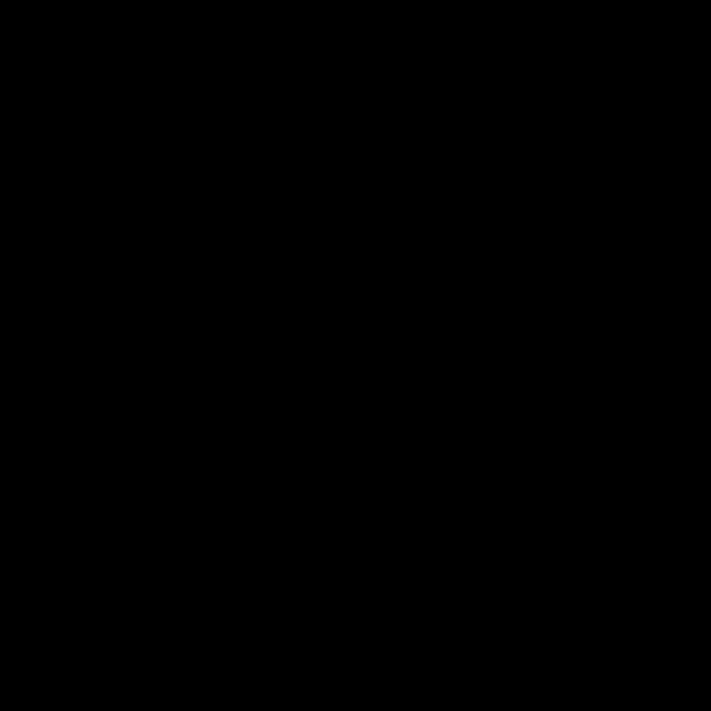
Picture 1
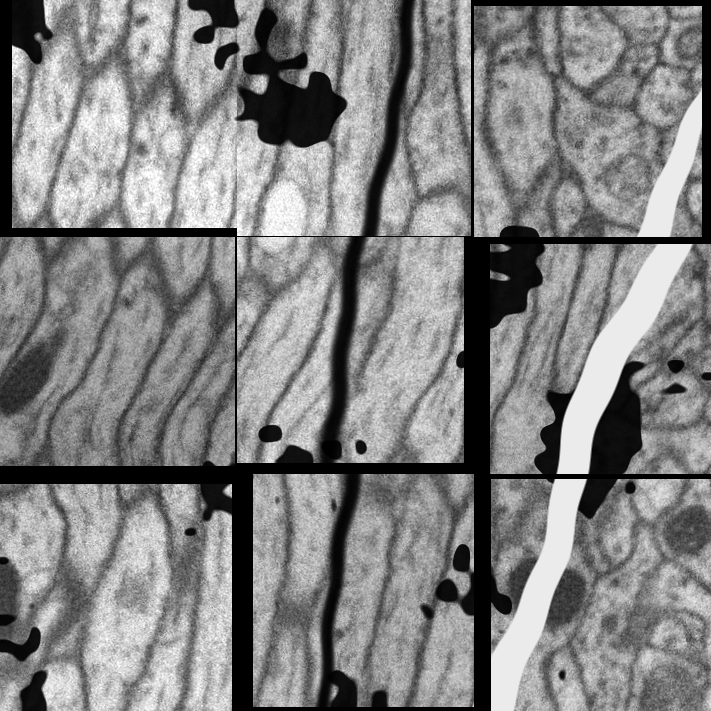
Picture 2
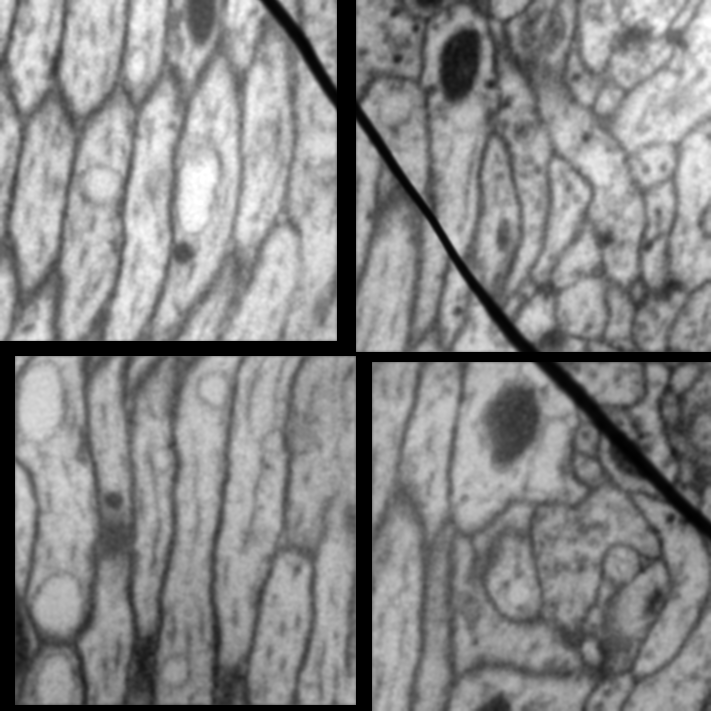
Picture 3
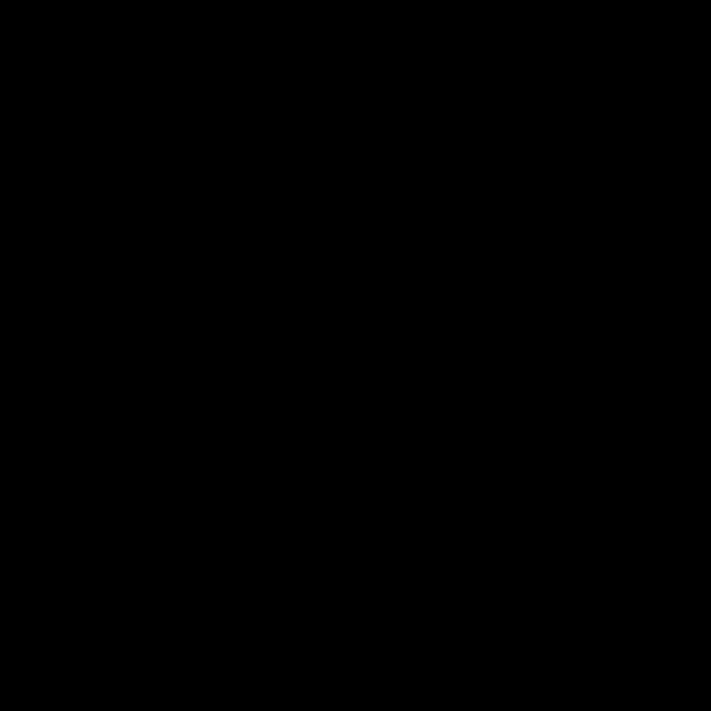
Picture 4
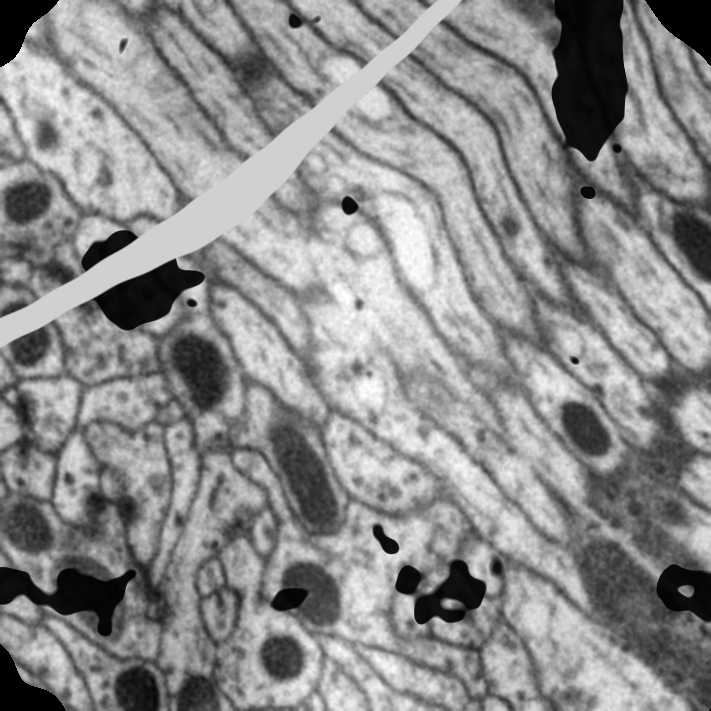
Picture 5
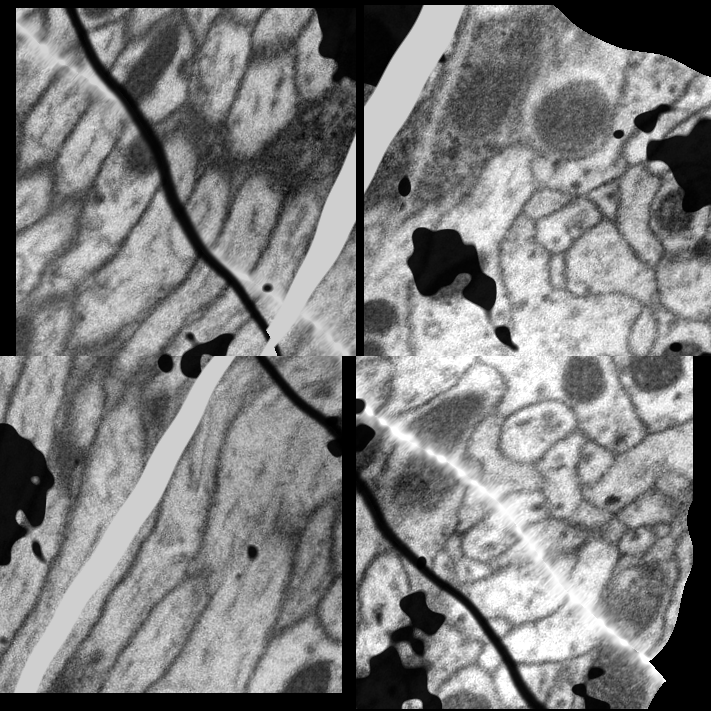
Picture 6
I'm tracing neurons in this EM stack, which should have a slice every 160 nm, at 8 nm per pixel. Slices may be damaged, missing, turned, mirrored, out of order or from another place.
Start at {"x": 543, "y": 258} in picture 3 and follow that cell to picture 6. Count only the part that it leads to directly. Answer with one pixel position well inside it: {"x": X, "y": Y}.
{"x": 691, "y": 288}

